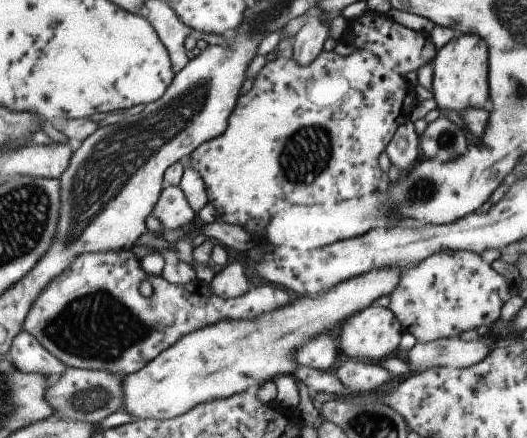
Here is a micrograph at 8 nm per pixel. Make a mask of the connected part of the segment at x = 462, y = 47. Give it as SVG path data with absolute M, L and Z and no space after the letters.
M455 34L451 40L435 51L431 61L432 87L431 93L437 103L441 115L456 118L456 113L465 111L466 108L486 108L490 106L487 90L487 47L485 41L478 34Z

